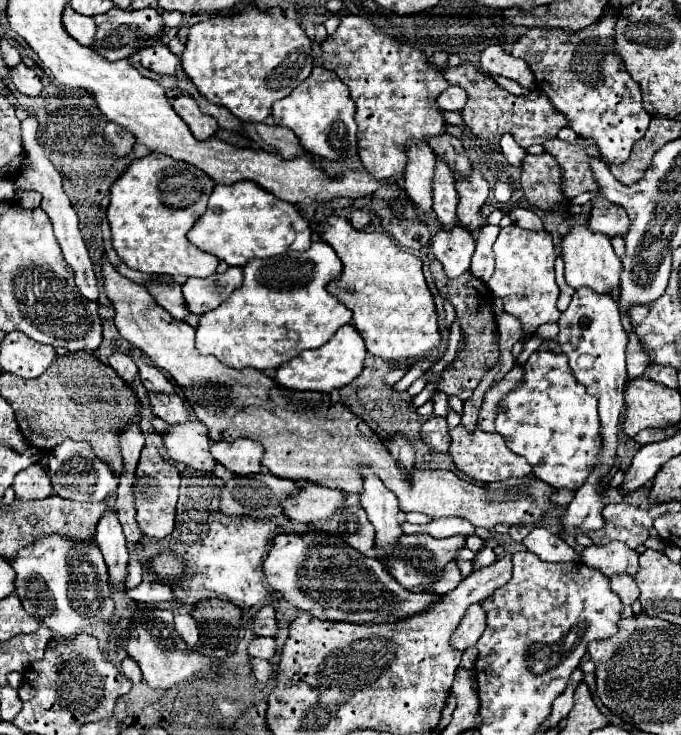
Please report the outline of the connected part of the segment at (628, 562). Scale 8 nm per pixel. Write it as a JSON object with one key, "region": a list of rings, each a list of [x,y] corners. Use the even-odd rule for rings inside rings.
{"region":[[[619,541],[585,547],[581,551],[581,561],[607,577],[617,573],[635,575],[635,567],[639,567],[639,555]]]}

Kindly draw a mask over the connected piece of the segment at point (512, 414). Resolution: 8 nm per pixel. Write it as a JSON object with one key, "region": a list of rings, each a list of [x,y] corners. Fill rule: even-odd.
{"region":[[[535,351],[523,369],[523,381],[499,401],[497,433],[515,455],[527,459],[537,479],[555,489],[577,491],[601,455],[603,439],[597,399],[575,379],[565,353]]]}

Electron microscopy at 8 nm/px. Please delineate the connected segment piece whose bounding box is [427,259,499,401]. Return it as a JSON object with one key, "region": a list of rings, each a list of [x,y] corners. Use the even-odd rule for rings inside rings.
{"region":[[[437,259],[431,261],[429,271],[431,271],[431,277],[433,277],[433,283],[435,283],[437,291],[443,295],[443,299],[449,299],[453,303],[455,315],[457,315],[461,326],[461,334],[466,344],[459,351],[455,361],[445,367],[437,377],[429,375],[427,381],[437,381],[439,383],[437,385],[439,391],[443,391],[445,395],[455,395],[461,401],[467,401],[491,365],[495,365],[495,361],[498,360],[499,356],[497,343],[498,327],[497,321],[495,321],[495,313],[493,313],[493,305],[491,305],[493,303],[493,295],[491,295],[489,287],[479,277],[475,277],[473,273],[463,273],[461,277],[449,279],[443,273],[443,267],[441,267],[441,263]]]}

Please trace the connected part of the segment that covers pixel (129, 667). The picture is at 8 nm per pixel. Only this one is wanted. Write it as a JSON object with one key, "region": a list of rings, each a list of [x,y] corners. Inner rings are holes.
{"region":[[[125,657],[125,659],[123,659],[123,663],[121,663],[121,671],[125,673],[125,677],[127,677],[131,683],[139,683],[139,681],[141,681],[139,665],[137,665],[131,657]]]}

